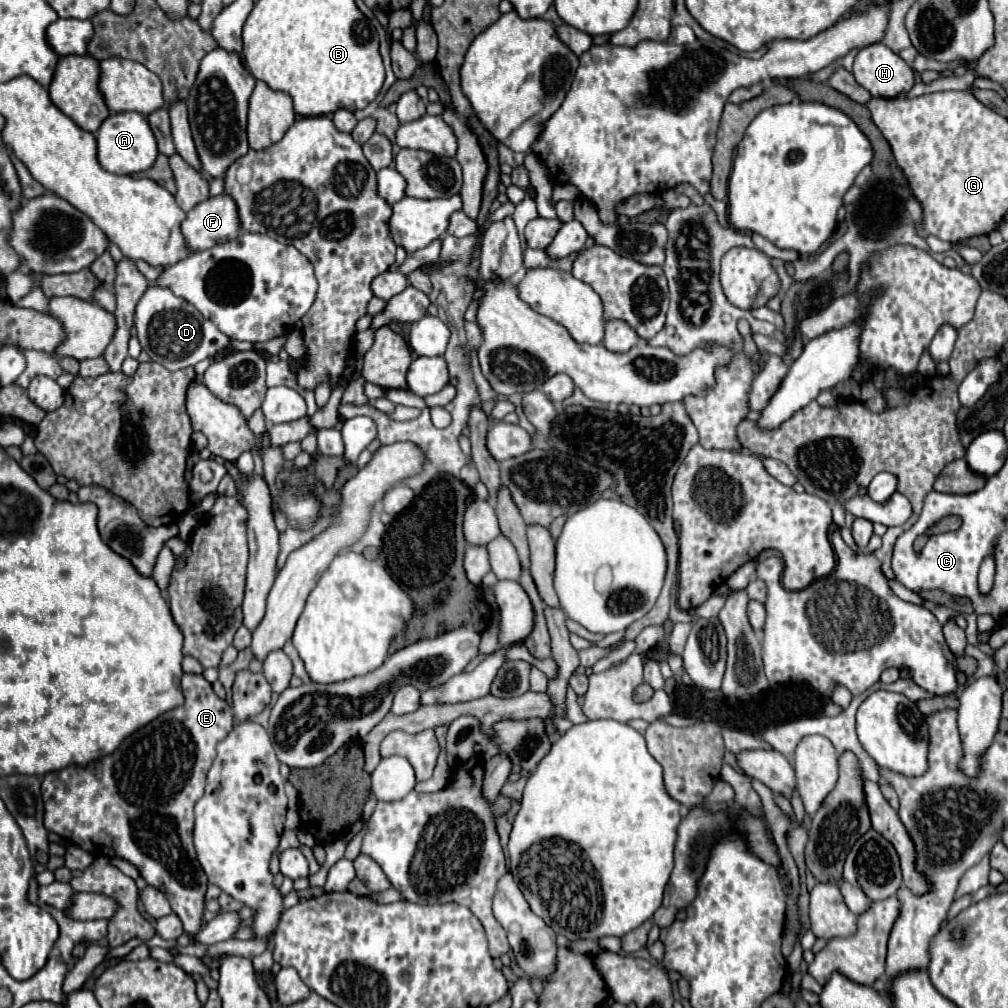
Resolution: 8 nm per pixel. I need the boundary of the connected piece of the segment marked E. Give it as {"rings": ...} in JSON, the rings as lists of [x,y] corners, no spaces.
{"rings":[[[184,675],[182,693],[186,695],[182,707],[166,711],[140,731],[126,737],[112,755],[106,755],[88,767],[66,767],[44,775],[42,799],[46,809],[44,827],[48,831],[70,839],[94,857],[120,857],[136,865],[146,883],[166,895],[172,911],[180,917],[184,931],[192,939],[202,925],[204,893],[208,885],[192,845],[194,805],[204,795],[206,773],[216,759],[216,745],[232,731],[234,719],[228,703],[216,697],[212,685],[202,675]]]}

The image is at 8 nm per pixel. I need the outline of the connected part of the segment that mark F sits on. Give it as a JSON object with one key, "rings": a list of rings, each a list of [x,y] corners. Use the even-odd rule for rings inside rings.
{"rings":[[[228,195],[210,197],[198,203],[182,221],[182,235],[192,253],[230,241],[238,237],[240,231],[238,209]]]}

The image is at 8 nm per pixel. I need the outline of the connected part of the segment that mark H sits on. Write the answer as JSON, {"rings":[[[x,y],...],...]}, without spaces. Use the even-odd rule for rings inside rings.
{"rings":[[[872,43],[860,49],[852,73],[874,97],[906,95],[914,85],[912,67],[882,43]]]}

